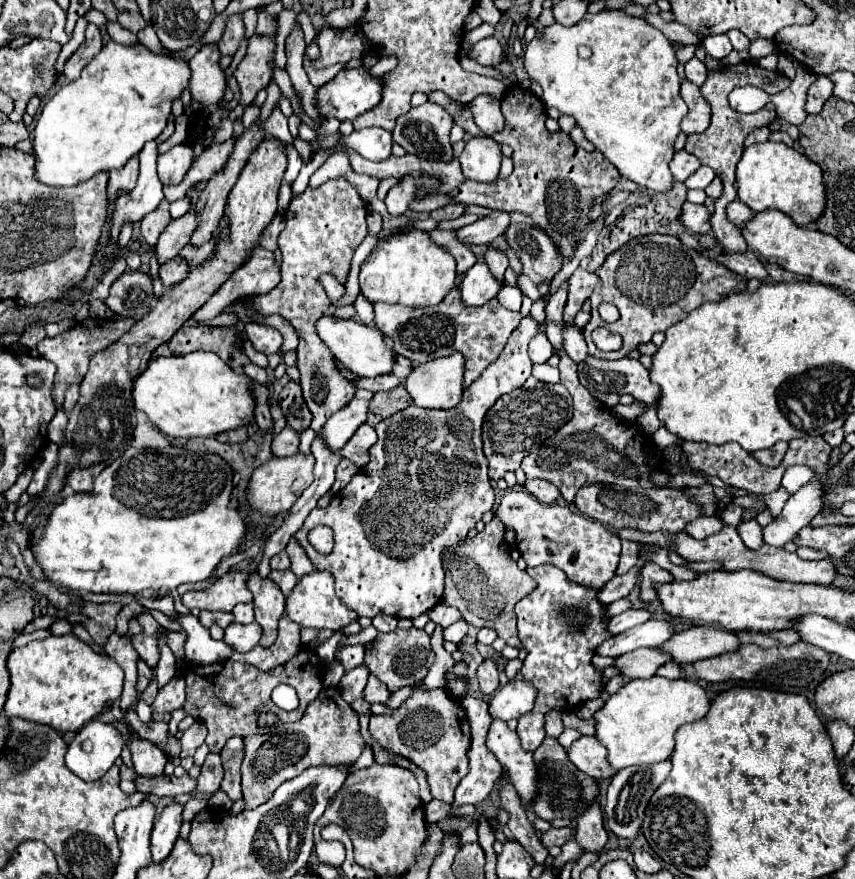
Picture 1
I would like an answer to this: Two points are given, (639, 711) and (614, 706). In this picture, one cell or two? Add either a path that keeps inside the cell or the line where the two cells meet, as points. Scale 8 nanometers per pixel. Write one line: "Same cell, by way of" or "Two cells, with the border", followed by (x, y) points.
Same cell, by way of (626, 706)

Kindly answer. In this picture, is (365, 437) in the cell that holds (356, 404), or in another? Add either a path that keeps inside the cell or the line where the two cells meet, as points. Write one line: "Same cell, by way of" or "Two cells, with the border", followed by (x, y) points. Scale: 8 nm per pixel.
Two cells, with the border (338, 453), (341, 447), (353, 436), (353, 433), (356, 433), (362, 424), (366, 424)

